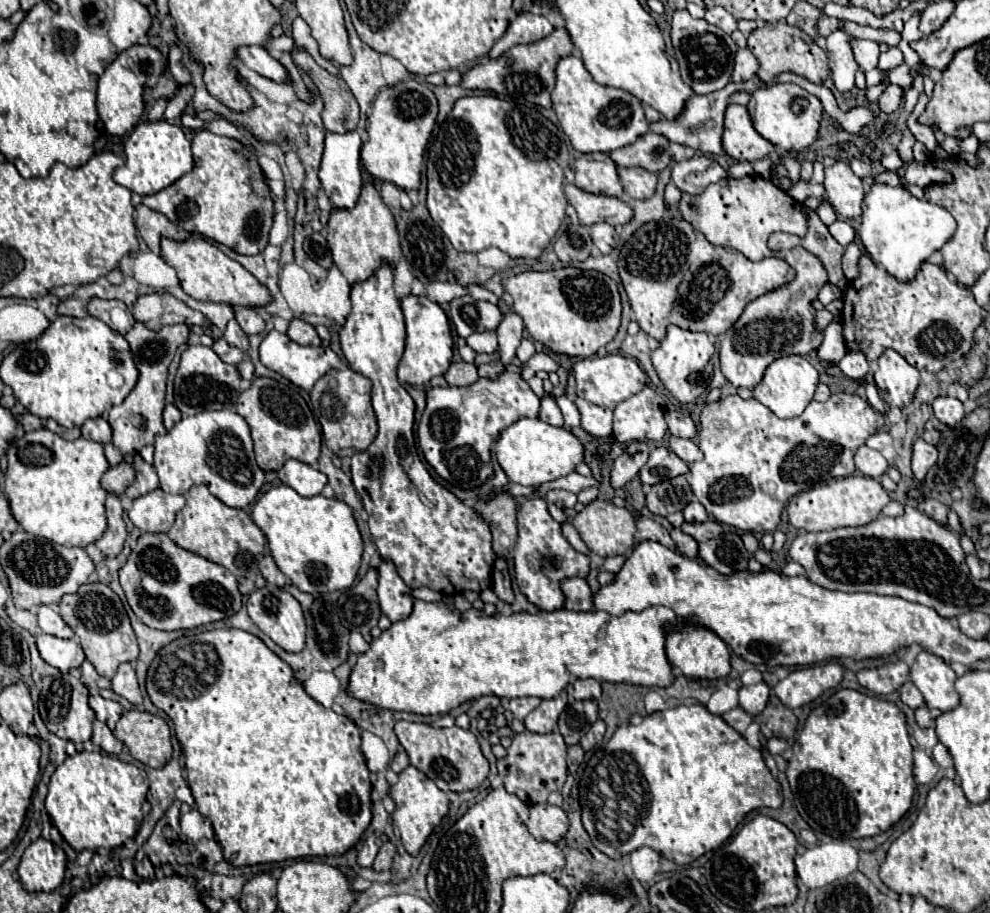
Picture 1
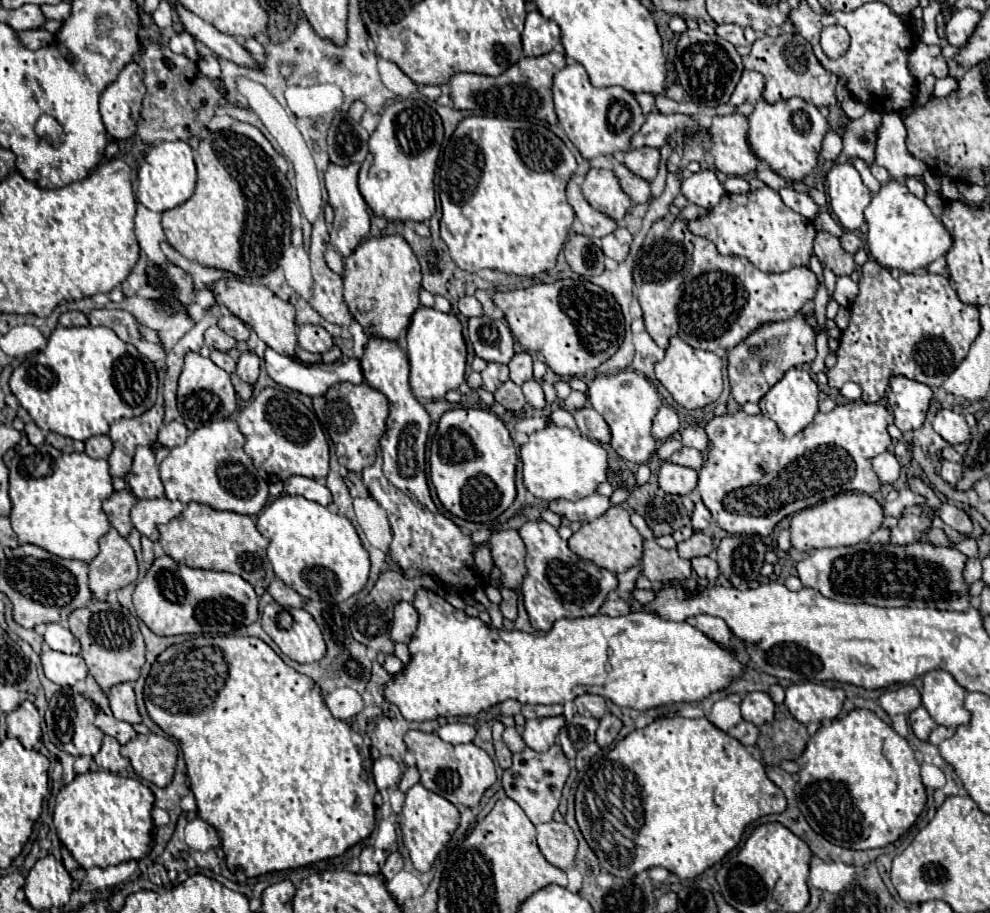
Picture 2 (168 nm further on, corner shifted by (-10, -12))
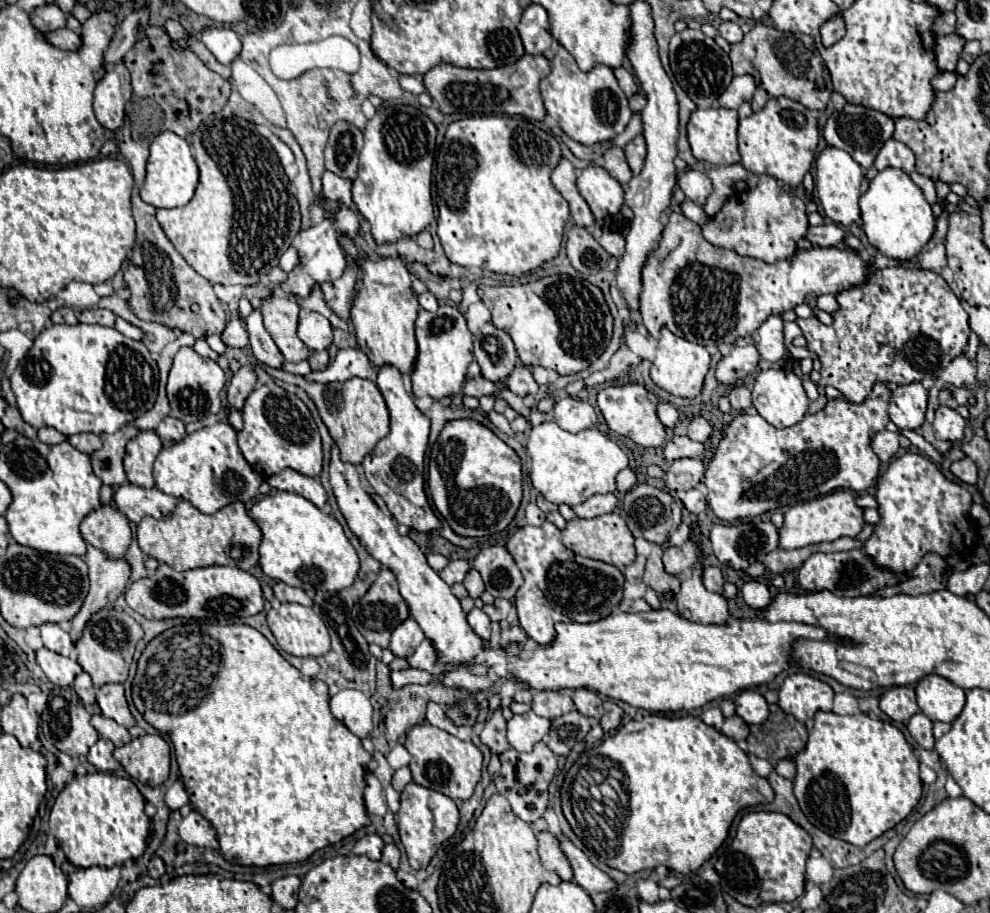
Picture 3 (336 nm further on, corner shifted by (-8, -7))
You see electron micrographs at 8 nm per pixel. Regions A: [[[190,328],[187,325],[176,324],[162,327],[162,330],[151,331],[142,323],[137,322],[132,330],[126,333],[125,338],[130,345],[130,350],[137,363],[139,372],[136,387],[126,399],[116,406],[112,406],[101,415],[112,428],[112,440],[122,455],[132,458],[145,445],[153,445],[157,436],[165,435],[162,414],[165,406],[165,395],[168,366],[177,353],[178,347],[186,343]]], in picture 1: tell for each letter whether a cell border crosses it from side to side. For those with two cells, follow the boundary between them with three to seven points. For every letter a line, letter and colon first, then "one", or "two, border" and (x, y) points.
A: one

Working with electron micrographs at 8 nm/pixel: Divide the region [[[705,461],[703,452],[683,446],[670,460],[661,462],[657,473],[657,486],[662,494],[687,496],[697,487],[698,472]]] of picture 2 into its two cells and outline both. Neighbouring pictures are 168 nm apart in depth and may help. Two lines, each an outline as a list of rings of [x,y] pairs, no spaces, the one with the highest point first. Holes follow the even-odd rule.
[[[683,446],[682,449],[674,452],[669,461],[676,465],[683,465],[694,469],[694,471],[699,471],[703,466],[705,456],[703,452],[693,449],[693,447]]]
[[[669,460],[661,462],[657,473],[657,486],[662,494],[687,496],[697,487],[698,472],[690,467],[676,465]]]

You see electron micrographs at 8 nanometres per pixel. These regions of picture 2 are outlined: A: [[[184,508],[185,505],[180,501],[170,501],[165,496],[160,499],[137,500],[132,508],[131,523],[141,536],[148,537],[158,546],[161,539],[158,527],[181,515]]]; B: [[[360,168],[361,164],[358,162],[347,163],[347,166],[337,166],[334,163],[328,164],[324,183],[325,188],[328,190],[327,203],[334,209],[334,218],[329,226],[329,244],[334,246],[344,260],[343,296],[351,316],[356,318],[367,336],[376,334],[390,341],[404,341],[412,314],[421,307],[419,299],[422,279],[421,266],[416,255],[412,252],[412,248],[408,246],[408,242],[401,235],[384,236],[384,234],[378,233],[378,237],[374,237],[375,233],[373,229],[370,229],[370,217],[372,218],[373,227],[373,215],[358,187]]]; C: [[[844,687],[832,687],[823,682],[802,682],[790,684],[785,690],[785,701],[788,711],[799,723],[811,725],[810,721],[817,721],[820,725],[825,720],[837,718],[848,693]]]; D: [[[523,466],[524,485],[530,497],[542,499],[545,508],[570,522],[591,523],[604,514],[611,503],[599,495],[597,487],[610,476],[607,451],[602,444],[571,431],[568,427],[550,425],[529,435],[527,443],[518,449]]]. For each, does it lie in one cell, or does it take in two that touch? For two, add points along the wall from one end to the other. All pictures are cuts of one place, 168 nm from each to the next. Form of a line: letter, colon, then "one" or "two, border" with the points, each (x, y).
A: one
B: two, border (373, 232), (369, 233), (343, 258)
C: one
D: two, border (595, 492), (576, 500), (554, 498), (545, 504)

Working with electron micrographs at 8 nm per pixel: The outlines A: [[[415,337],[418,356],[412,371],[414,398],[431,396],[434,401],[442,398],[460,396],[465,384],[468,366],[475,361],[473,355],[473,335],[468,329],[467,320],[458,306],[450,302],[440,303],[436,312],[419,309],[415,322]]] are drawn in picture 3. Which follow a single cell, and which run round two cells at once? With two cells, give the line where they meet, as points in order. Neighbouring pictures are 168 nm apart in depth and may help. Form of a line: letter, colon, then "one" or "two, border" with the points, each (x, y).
A: one

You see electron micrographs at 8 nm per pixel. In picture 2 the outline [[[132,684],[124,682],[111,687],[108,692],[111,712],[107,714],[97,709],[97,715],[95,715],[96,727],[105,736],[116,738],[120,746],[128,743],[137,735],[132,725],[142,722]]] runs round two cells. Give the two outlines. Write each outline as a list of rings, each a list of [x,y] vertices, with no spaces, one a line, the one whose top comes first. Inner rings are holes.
[[[130,682],[120,683],[111,687],[108,692],[110,713],[114,714],[119,721],[125,721],[130,725],[142,722],[132,684]]]
[[[97,709],[97,715],[95,715],[95,725],[105,734],[105,736],[116,738],[120,746],[128,743],[130,739],[133,739],[133,737],[137,735],[130,723],[119,721],[119,719],[114,717],[114,714],[107,714],[105,711],[99,709]]]

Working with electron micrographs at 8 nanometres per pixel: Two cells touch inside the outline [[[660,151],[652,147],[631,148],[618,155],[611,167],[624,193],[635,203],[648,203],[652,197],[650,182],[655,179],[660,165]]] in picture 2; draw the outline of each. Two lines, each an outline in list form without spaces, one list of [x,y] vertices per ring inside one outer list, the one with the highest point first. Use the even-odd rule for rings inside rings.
[[[652,147],[631,148],[617,157],[634,175],[651,182],[658,173],[660,151]]]
[[[618,158],[614,159],[614,161],[616,163],[611,163],[611,167],[614,170],[624,193],[630,197],[633,204],[648,203],[650,197],[652,197],[650,182],[634,175],[632,171],[628,170]]]

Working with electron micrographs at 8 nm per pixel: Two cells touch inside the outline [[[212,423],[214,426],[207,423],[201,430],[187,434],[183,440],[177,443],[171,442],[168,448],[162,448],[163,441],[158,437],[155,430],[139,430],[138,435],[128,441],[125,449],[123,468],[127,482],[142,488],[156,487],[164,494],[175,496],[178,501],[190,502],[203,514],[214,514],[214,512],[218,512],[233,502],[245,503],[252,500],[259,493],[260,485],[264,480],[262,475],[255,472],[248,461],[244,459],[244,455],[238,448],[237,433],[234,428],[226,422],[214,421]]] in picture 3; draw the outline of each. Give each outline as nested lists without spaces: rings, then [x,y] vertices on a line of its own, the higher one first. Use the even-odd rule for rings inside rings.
[[[226,422],[207,423],[204,428],[178,441],[171,442],[156,456],[153,478],[158,490],[175,496],[178,501],[186,500],[203,514],[214,514],[233,502],[249,502],[259,493],[262,475],[255,472],[237,444],[237,433]]]
[[[139,430],[138,435],[128,441],[123,459],[127,482],[142,488],[155,487],[153,464],[163,450],[162,444],[155,430]]]

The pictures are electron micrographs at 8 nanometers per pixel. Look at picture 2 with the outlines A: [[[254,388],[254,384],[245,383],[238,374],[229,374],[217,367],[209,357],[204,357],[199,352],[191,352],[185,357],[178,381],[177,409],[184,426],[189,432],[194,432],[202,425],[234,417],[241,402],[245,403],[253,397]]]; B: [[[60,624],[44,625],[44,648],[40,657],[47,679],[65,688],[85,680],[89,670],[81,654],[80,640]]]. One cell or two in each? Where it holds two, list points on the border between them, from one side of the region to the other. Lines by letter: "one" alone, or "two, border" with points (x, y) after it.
A: two, border (231, 374), (230, 380), (233, 384), (233, 389), (241, 401)
B: two, border (44, 647), (46, 646), (64, 653), (80, 654)

